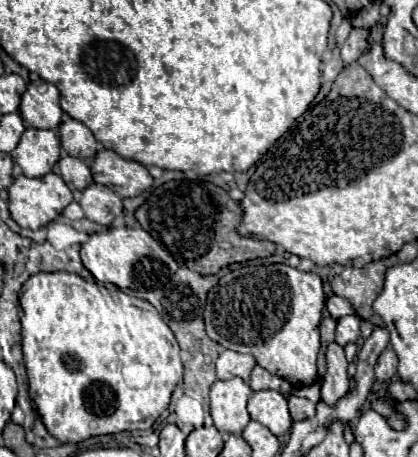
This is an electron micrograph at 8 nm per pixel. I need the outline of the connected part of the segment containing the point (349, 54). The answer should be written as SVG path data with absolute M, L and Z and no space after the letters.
M352 29L350 37L342 45L342 61L344 63L356 61L364 53L364 49L368 47L368 37L370 37L368 29Z

